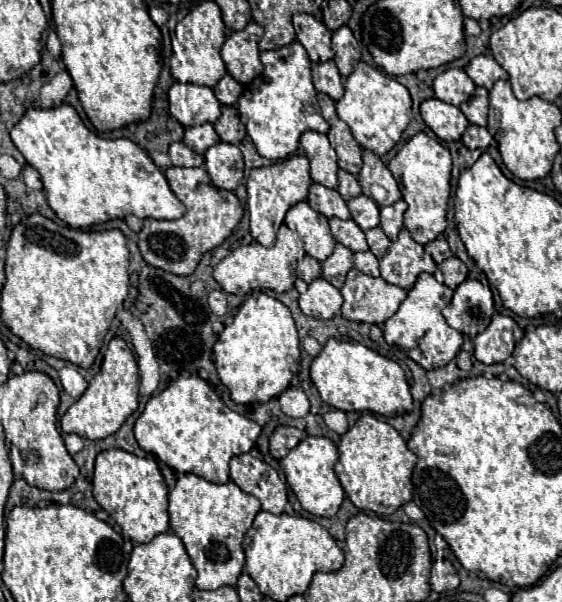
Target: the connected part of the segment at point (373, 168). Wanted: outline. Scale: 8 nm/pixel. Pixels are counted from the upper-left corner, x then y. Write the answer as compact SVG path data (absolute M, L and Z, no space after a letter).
M364 151L364 165L358 173L358 183L362 187L362 193L379 206L392 205L402 197L396 179L388 171L388 167L380 161L380 157L372 151Z

